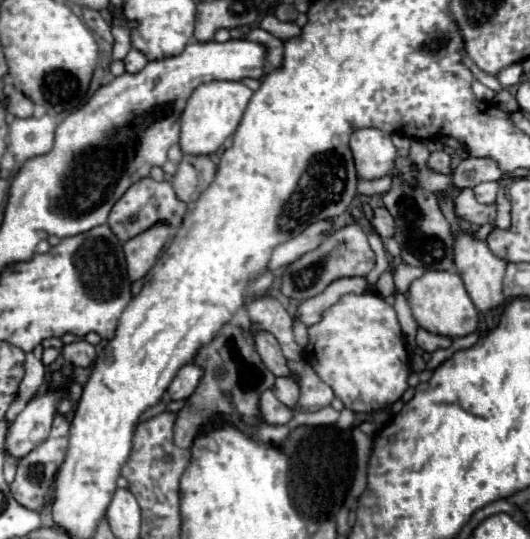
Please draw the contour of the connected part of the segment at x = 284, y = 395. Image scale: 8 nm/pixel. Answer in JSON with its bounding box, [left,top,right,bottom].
[272,377,300,409]

